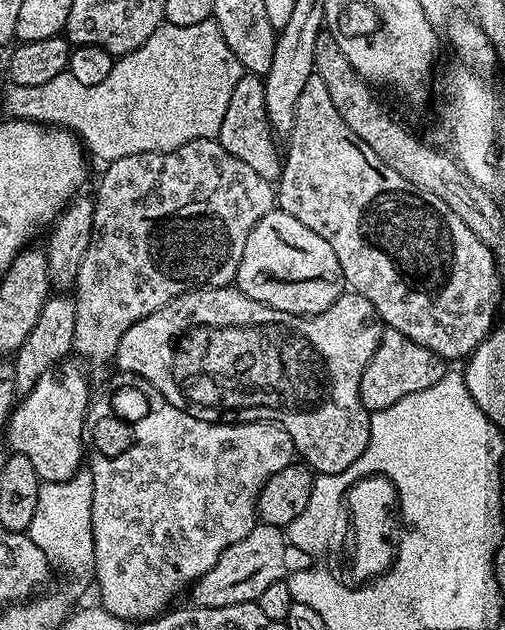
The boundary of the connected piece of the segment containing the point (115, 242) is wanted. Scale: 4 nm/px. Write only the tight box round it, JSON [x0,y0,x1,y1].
[73,138,277,366]

